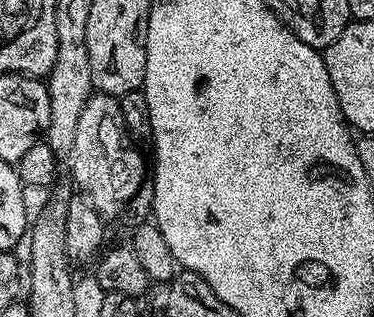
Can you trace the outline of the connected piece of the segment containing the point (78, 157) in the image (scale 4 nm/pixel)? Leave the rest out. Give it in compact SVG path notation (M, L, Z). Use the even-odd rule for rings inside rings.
M93 92L86 107L82 107L82 115L78 115L74 147L68 152L66 164L72 172L71 184L104 219L115 218L119 214L130 193L124 185L139 187L145 184L144 161L139 151L132 148L136 147L124 131L119 100L109 97L107 93Z

